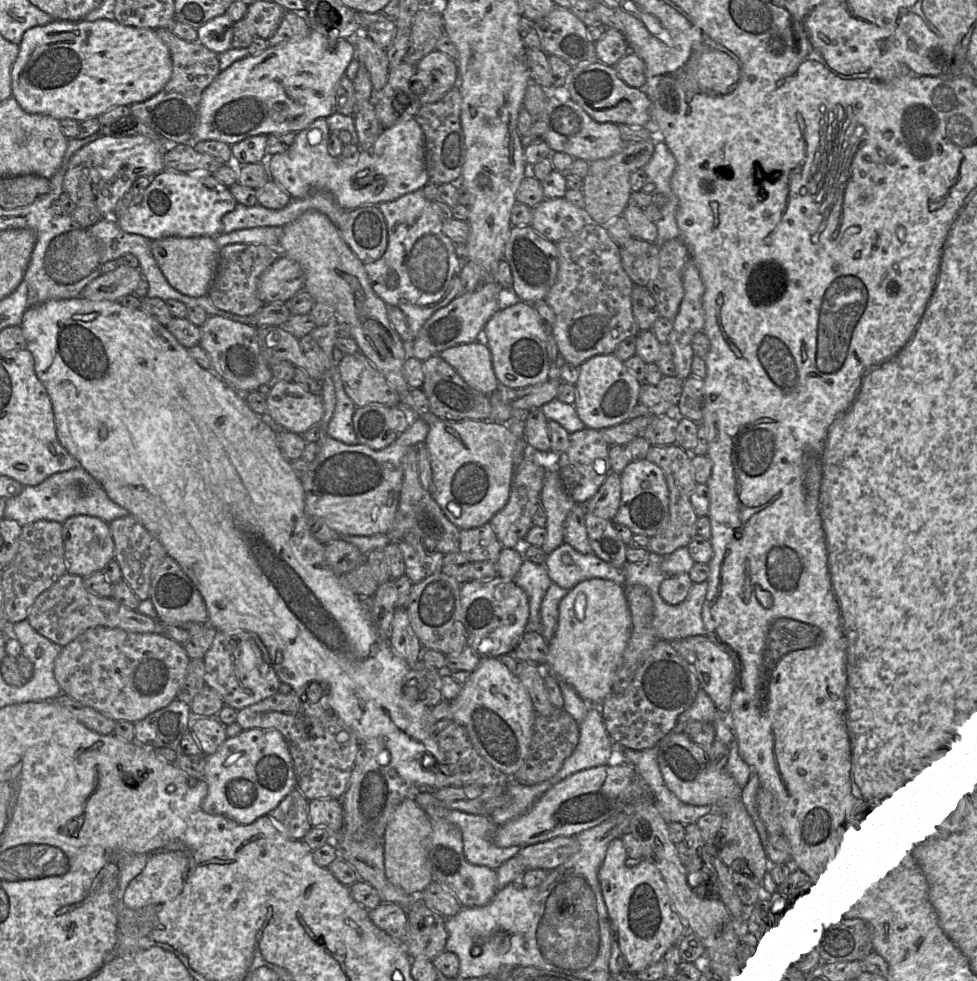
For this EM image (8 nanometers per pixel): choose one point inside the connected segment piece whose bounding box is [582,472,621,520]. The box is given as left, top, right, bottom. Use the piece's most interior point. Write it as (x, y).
(605, 503)

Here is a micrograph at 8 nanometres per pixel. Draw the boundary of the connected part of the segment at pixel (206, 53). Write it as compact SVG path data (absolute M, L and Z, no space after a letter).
M155 29L168 47L172 59L172 75L164 88L151 98L131 104L131 114L149 125L166 143L194 144L193 136L198 121L202 93L220 74L219 58L199 41L189 42L176 36L170 29Z

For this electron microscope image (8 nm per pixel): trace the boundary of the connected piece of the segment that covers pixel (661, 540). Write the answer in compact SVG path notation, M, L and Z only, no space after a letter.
M677 443L665 446L652 445L646 459L658 465L664 472L669 490L669 520L666 527L659 534L649 537L647 549L659 555L669 555L678 548L687 547L696 536L696 522L698 515L691 503L691 496L697 485L693 477L692 454Z

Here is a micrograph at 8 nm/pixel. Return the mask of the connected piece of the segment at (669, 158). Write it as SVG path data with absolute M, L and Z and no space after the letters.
M657 138L654 139L655 143L652 157L642 169L646 172L647 176L649 177L649 181L655 184L657 191L661 192L666 196L675 196L671 188L671 180L677 166L675 157L662 140Z

